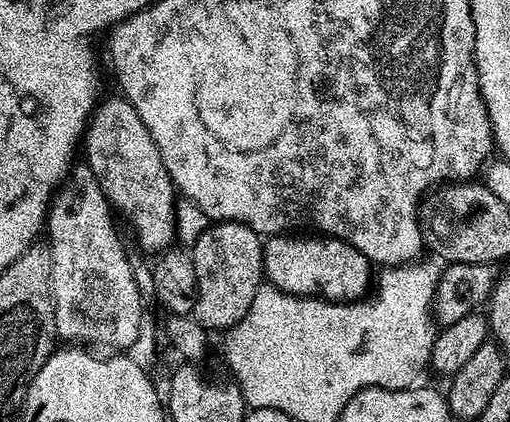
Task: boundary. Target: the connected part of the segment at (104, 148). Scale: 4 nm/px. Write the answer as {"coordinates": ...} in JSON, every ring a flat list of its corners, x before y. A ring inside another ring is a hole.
{"coordinates":[[121,95,104,98,88,121,84,147,87,151,85,163,93,171,112,210,119,212,120,209,124,219,135,228,138,248,147,255,158,255,172,248,177,241,177,190,161,159,161,151,157,151,157,145,136,108]]}

